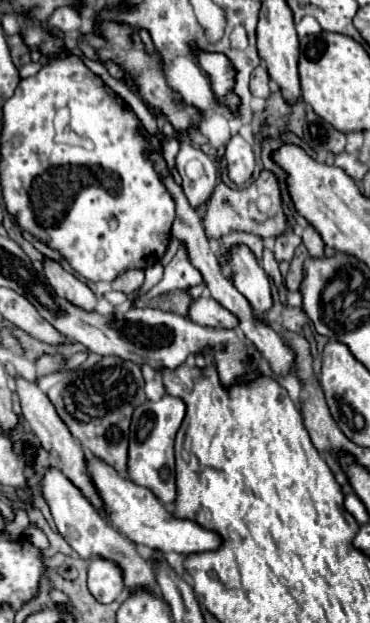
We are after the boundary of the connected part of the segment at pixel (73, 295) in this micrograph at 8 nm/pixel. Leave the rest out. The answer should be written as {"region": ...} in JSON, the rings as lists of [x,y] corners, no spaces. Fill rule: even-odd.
{"region":[[[47,259],[45,261],[45,277],[59,297],[67,299],[69,303],[81,307],[87,313],[95,311],[95,305],[97,305],[95,293],[83,281],[79,281],[77,277],[73,277],[65,269],[61,269],[59,263]]]}

